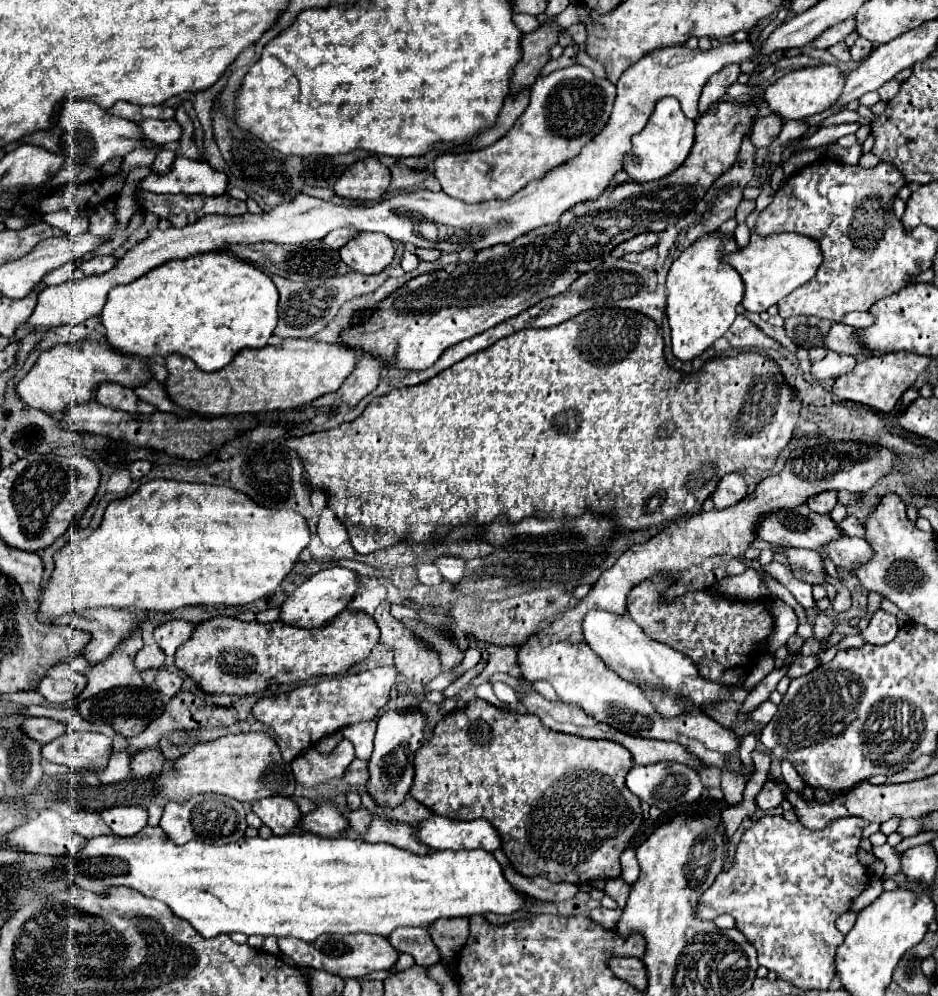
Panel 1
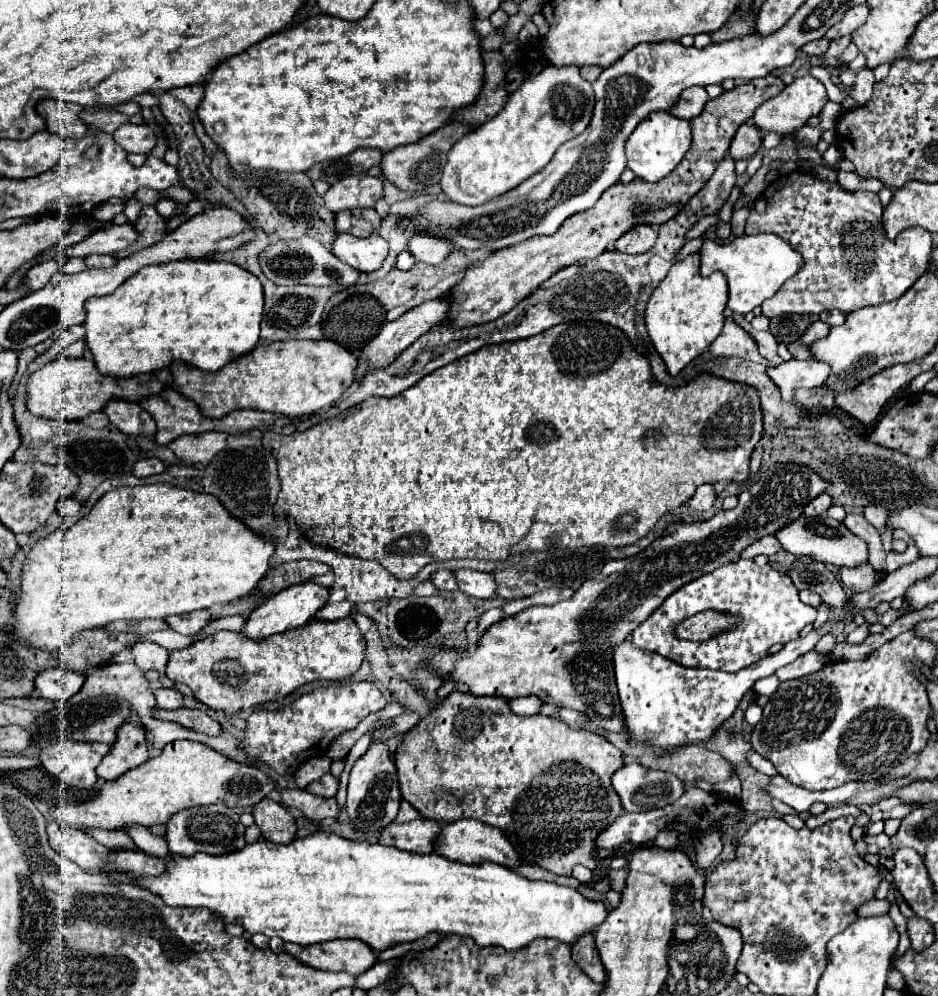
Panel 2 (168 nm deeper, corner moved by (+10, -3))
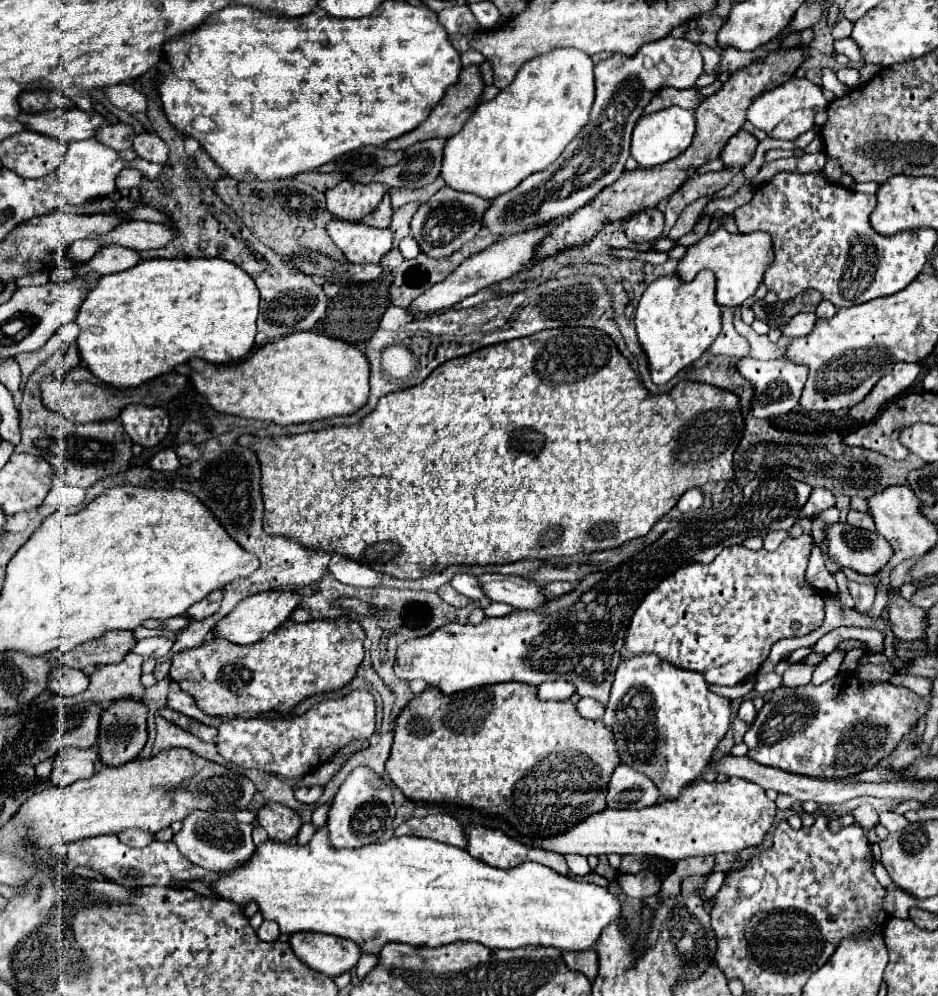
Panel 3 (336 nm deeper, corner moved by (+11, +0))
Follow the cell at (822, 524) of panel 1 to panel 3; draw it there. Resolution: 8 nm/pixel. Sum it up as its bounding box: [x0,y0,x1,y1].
[823,522,893,576]

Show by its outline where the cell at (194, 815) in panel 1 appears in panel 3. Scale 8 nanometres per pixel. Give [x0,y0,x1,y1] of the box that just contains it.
[173,810,255,872]

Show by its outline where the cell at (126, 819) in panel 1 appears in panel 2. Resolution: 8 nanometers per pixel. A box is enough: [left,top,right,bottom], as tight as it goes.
[128,827,168,859]

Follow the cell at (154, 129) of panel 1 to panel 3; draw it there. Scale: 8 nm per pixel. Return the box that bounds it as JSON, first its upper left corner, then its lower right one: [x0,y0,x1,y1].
[95,122,135,152]

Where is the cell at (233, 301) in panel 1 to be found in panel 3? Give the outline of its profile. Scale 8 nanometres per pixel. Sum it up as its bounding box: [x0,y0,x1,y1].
[75,258,257,388]

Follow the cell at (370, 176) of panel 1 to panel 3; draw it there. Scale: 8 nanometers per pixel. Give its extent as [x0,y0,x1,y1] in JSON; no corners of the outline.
[327,180,385,220]

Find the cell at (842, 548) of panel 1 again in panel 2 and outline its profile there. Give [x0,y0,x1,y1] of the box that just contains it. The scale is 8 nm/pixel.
[838,565,876,593]

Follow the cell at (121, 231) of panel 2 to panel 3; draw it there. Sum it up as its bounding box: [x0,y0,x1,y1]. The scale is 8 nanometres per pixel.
[103,220,173,252]

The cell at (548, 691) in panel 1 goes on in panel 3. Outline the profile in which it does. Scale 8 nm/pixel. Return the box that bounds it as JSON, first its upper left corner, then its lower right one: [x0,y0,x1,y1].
[575,698,605,720]

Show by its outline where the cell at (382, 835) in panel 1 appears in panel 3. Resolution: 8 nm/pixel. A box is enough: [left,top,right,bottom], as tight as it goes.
[395,812,465,848]

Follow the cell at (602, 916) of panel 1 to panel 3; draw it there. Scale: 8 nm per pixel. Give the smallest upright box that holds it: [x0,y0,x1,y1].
[563,948,597,980]

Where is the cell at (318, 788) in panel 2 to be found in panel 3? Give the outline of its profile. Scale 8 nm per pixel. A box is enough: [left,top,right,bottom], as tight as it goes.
[295,786,323,804]

